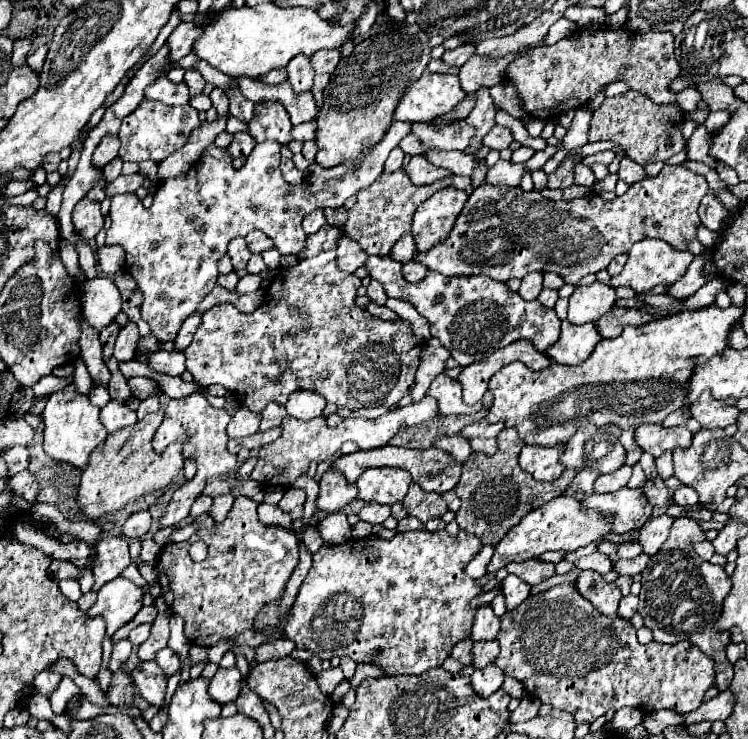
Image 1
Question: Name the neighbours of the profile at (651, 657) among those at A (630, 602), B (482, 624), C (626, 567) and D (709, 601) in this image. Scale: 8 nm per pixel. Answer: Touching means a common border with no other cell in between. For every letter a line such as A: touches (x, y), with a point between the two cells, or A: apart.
A: touches (623, 617)
B: touches (499, 629)
C: apart
D: touches (694, 645)

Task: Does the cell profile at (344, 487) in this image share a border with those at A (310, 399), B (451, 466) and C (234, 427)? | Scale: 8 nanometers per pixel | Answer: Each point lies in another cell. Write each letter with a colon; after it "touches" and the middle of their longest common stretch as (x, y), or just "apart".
A: apart
B: touches (343, 474)
C: apart

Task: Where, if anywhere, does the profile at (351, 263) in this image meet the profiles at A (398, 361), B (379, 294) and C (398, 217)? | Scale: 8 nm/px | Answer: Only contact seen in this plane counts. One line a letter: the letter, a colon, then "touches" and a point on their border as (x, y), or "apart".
A: touches (337, 258)
B: apart
C: touches (350, 238)

